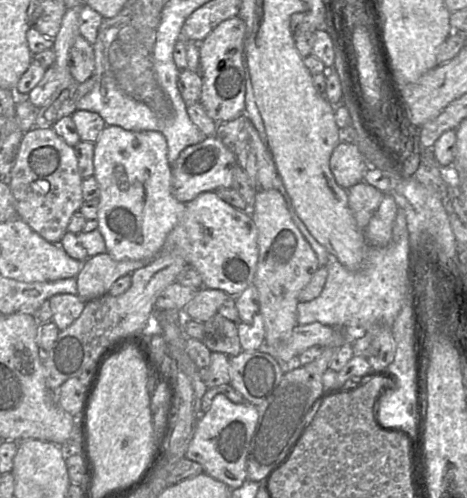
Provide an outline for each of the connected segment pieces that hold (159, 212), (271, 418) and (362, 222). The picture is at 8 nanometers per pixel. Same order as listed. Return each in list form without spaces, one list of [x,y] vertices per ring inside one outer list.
[[[106,125],[98,135],[94,142],[94,175],[100,189],[98,213],[97,213],[97,230],[102,235],[105,245],[106,253],[108,253],[115,260],[151,260],[155,258],[161,251],[168,234],[177,225],[185,211],[185,203],[178,201],[172,192],[172,167],[167,159],[167,143],[164,136],[156,131],[131,131],[125,130],[119,126]]]
[[[323,347],[320,356],[313,362],[286,371],[271,395],[263,403],[256,405],[258,422],[247,455],[248,480],[263,482],[269,472],[281,462],[289,447],[299,438],[308,410],[323,392],[322,377],[329,368],[336,350]]]
[[[359,182],[347,190],[347,196],[356,223],[364,232],[380,206],[384,193],[366,182]]]

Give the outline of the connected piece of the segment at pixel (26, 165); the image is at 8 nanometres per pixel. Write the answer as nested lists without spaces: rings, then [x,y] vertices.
[[[33,128],[23,135],[8,176],[8,184],[16,202],[18,218],[47,242],[60,244],[70,218],[79,211],[84,202],[82,181],[74,147],[69,146],[53,128]]]

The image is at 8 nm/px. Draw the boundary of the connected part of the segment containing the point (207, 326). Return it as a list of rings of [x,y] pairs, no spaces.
[[[219,312],[204,322],[202,342],[212,352],[236,356],[242,352],[238,324],[220,315]]]

